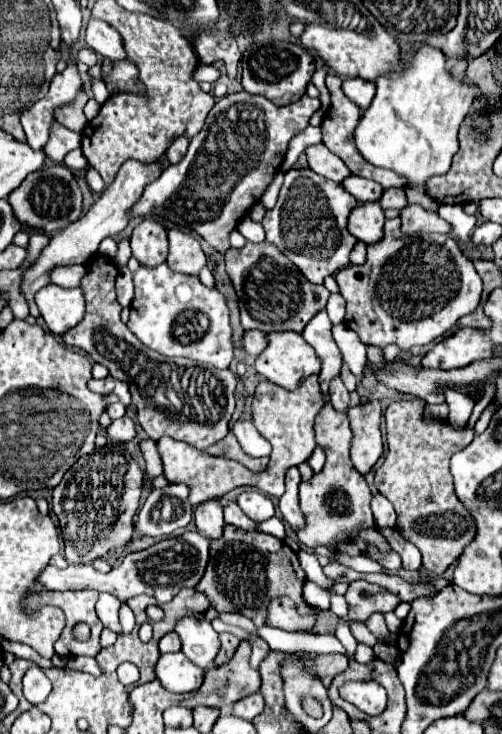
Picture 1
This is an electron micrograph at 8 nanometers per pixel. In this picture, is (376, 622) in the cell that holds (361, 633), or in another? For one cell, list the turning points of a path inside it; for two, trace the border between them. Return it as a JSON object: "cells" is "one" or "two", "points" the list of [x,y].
{"cells":"two","points":[[366,624],[366,627],[368,627],[368,629],[382,642]]}

